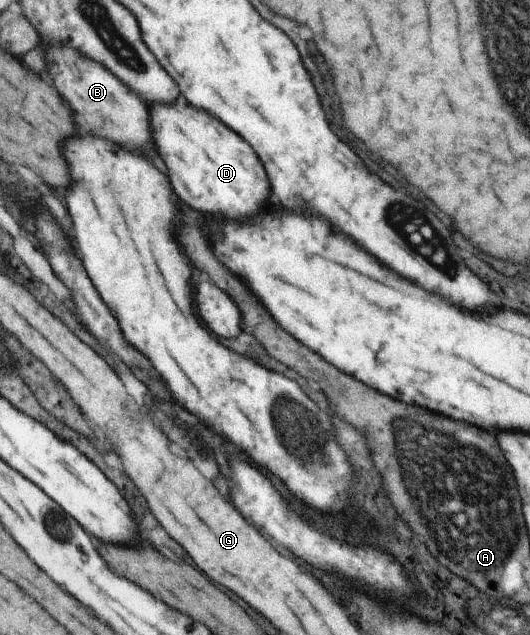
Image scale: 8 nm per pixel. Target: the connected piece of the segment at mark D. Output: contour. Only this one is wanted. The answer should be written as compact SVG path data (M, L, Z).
M150 103L150 121L154 121L154 145L180 201L202 213L220 213L228 219L248 217L264 207L268 199L264 169L250 145L232 129L188 103Z

